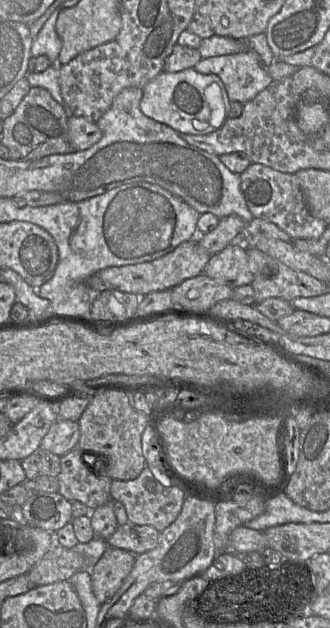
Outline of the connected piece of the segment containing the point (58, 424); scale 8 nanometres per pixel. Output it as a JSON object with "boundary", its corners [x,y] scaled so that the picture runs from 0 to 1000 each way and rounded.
{"boundary":[[[176,667],[158,675],[121,705],[121,718],[148,718],[194,726],[230,712],[242,697],[236,672]]]}

